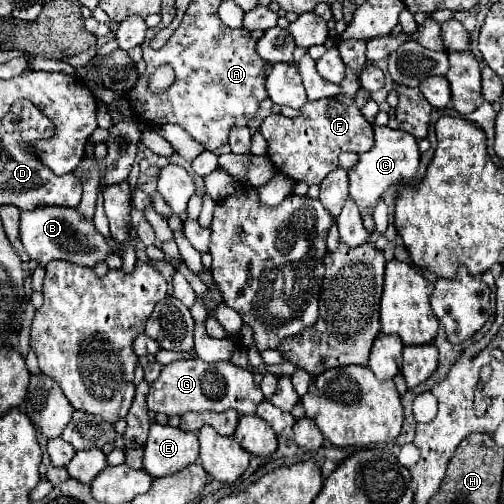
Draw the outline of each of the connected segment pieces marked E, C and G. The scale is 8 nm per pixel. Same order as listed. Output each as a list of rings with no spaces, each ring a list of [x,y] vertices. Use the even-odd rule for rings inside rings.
[[[152,424],[148,442],[144,444],[144,470],[152,478],[176,474],[198,460],[198,448],[196,432]]]
[[[376,126],[374,128],[374,146],[368,152],[360,154],[360,160],[356,166],[348,170],[350,178],[350,200],[358,206],[360,212],[374,212],[376,204],[380,202],[382,194],[390,186],[398,186],[406,180],[410,180],[420,164],[420,150],[414,136],[402,132],[400,128],[388,128],[388,126]]]
[[[200,358],[196,360],[178,360],[162,368],[160,378],[150,386],[148,392],[148,410],[150,412],[162,412],[168,418],[170,416],[182,416],[186,412],[226,412],[226,410],[236,410],[240,416],[244,414],[256,414],[256,406],[264,400],[264,394],[260,386],[254,382],[254,376],[250,370],[234,366],[232,362],[218,362],[218,366],[210,366],[208,362],[202,362]]]

